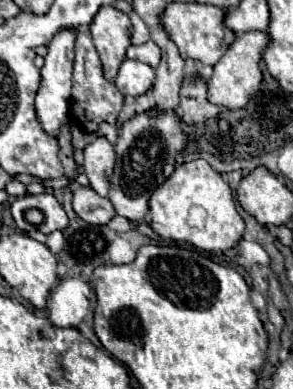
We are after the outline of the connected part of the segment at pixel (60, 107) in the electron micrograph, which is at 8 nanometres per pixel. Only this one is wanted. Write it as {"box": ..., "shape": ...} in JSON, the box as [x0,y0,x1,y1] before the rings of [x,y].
{"box":[36,29,78,137],"shape":[[[60,29],[50,45],[48,45],[48,55],[44,57],[46,63],[42,67],[42,85],[36,95],[36,113],[42,123],[42,127],[58,137],[60,127],[66,123],[68,115],[68,101],[70,101],[70,87],[72,87],[72,63],[74,63],[74,41],[76,41],[78,29]]]}

